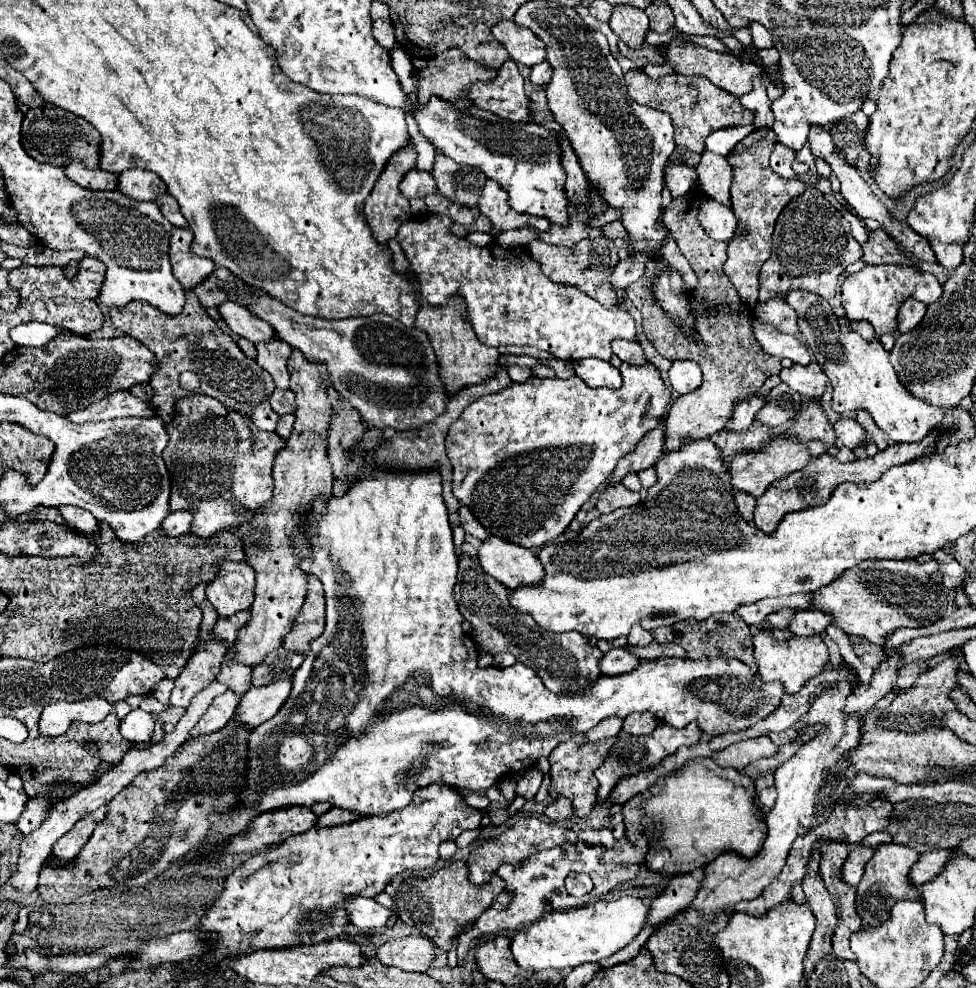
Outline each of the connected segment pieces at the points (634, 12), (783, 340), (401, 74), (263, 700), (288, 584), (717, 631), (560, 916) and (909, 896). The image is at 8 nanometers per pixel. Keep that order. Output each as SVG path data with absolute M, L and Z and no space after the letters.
M616 6L612 12L610 28L626 46L640 48L644 44L646 32L650 30L650 24L648 24L648 16L644 14L644 10Z
M752 318L752 330L766 354L778 358L790 358L796 364L808 364L812 360L806 346L796 336L782 334L772 324L766 324L758 318Z
M392 50L392 68L402 84L402 90L404 92L412 92L412 86L414 86L414 80L412 80L412 62L410 62L410 56L404 52L404 50Z
M282 680L260 688L248 688L240 704L236 706L236 714L232 716L230 722L256 728L262 722L270 720L280 710L288 694L290 694L290 680Z
M296 350L288 360L290 390L296 394L296 422L286 446L276 454L272 478L274 496L258 508L254 518L244 526L238 526L246 562L256 572L256 598L252 602L252 620L238 632L236 648L238 660L248 666L256 666L264 656L282 646L282 638L288 634L292 620L306 598L306 574L300 568L300 558L312 556L310 534L302 518L310 512L312 502L328 500L332 496L332 470L328 460L328 424L332 408L328 404L326 386L322 380L328 378L322 364L308 364Z
M724 614L724 616L710 616L708 620L682 620L676 622L668 628L658 628L652 632L656 642L660 644L668 644L674 642L678 646L682 646L688 654L688 658L708 658L710 650L714 654L726 654L726 656L734 656L738 660L742 660L744 664L748 664L752 668L752 672L758 670L756 660L752 656L752 630L750 626L736 614Z
M622 896L614 902L598 900L576 910L552 912L532 922L528 928L520 930L512 938L512 954L522 968L532 970L566 970L576 968L584 962L600 962L622 950L640 934L648 920L648 910L650 906L644 900L634 896Z
M882 844L876 848L876 854L872 860L866 864L866 872L858 884L858 896L856 896L856 912L862 918L864 926L876 928L884 920L890 918L890 908L898 900L920 900L922 902L922 892L916 890L908 878L910 868L918 862L918 852L908 848L908 846L898 846L898 844Z

